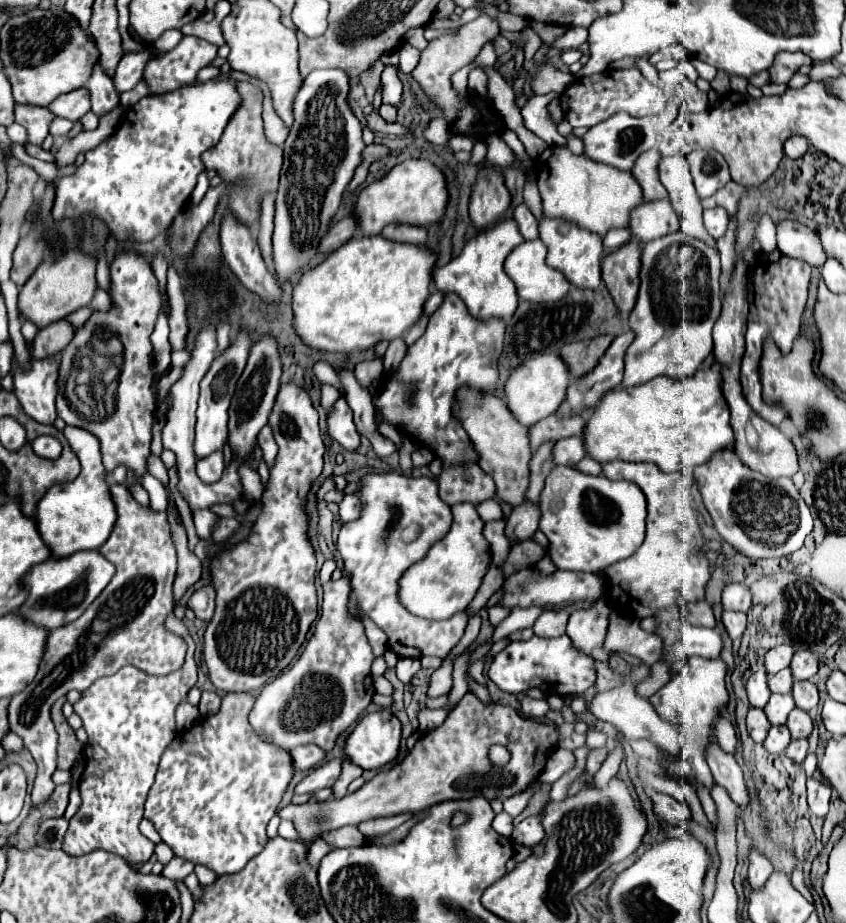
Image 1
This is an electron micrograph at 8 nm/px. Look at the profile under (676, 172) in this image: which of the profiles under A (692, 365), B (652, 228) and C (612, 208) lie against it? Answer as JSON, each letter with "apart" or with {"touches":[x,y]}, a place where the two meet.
{"A":{"touches":[697,238]},"B":{"touches":[675,211]},"C":{"touches":[660,181]}}

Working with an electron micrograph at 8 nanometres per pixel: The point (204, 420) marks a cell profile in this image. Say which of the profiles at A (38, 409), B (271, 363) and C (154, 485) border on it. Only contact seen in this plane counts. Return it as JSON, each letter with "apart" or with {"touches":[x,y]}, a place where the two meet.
{"A":"apart","B":{"touches":[234,391]},"C":"apart"}

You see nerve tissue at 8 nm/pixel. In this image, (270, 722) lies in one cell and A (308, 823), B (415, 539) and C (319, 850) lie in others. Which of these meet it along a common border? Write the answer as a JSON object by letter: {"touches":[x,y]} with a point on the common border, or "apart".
{"A":"apart","B":{"touches":[347,599]},"C":"apart"}

